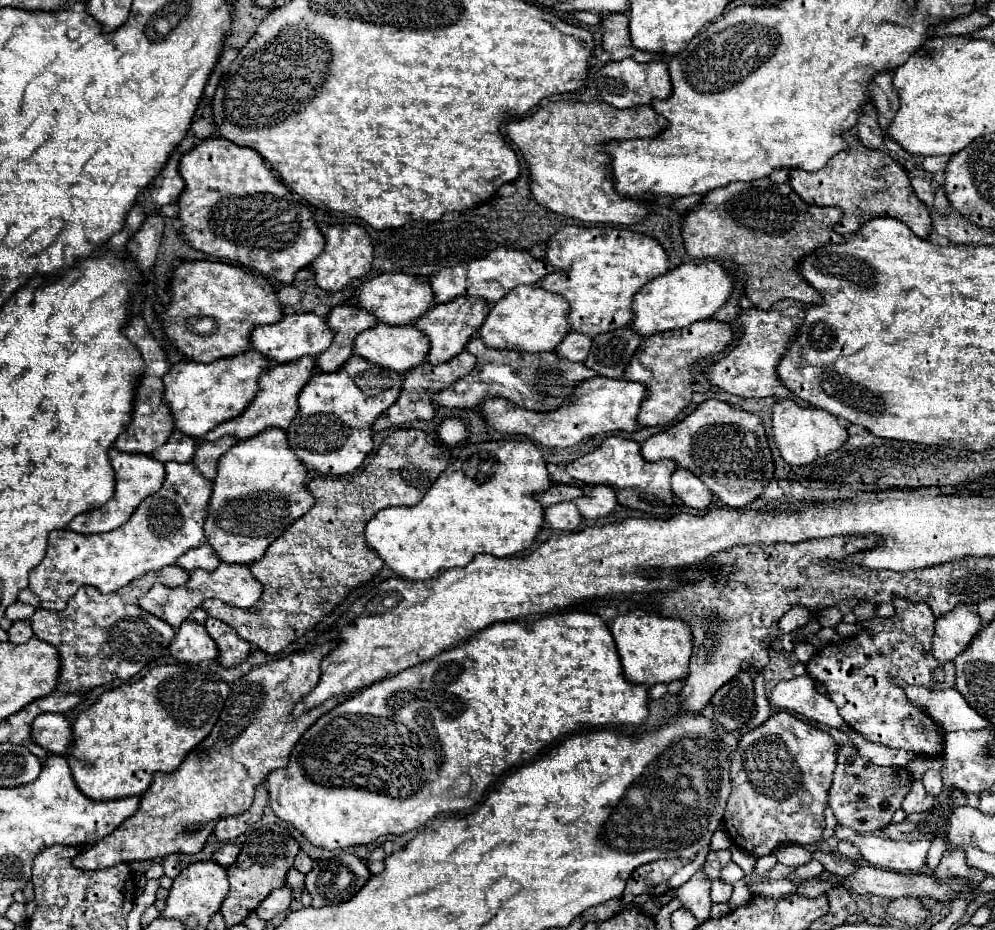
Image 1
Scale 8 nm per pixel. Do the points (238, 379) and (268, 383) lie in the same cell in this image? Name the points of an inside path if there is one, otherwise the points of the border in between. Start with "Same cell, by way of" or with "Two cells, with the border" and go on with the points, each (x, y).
Two cells, with the border (202, 439), (207, 432), (216, 428), (219, 424), (238, 418), (248, 408), (248, 405), (251, 405), (259, 389), (259, 378), (272, 365)

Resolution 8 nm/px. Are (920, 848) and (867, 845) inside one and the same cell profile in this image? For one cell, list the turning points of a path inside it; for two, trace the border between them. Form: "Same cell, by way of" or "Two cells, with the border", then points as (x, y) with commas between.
Same cell, by way of (891, 850)

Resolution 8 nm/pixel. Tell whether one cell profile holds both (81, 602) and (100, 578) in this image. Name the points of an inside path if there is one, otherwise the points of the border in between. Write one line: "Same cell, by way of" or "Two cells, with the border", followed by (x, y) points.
Two cells, with the border (55, 610), (59, 611), (66, 608), (67, 602), (83, 586), (89, 585), (95, 587), (103, 594), (110, 594), (126, 587), (127, 584)

